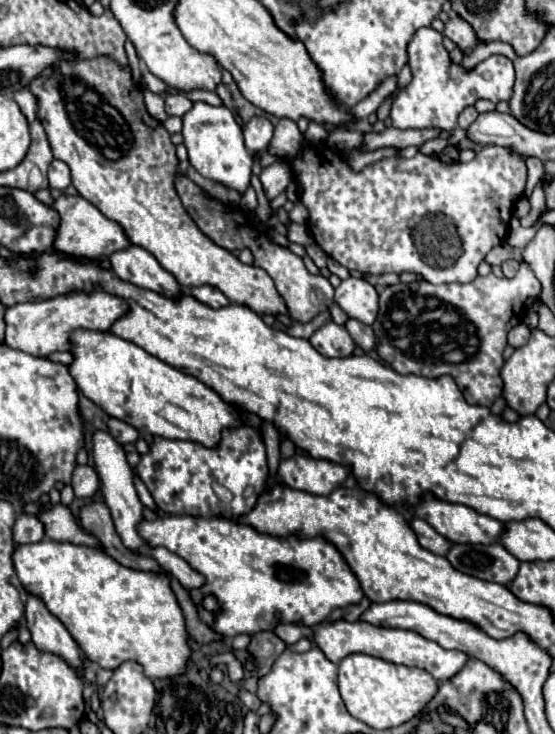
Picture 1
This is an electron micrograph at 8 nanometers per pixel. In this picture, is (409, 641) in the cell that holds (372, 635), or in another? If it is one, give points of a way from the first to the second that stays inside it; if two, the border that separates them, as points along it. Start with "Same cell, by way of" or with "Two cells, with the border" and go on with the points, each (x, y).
Same cell, by way of (390, 636)

